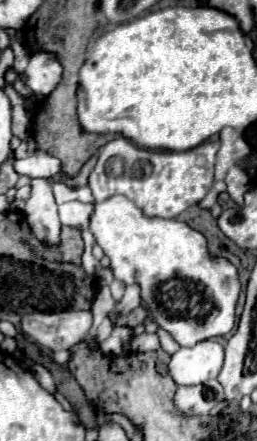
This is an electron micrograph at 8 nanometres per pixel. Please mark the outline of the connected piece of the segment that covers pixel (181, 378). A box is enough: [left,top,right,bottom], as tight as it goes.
[168,341,224,385]

